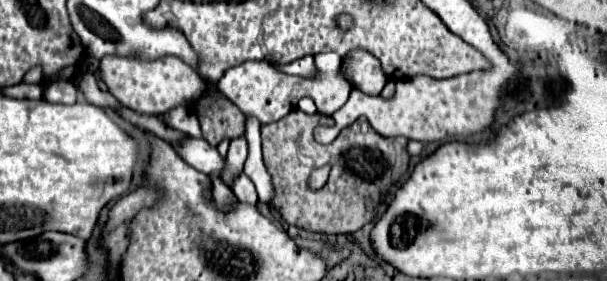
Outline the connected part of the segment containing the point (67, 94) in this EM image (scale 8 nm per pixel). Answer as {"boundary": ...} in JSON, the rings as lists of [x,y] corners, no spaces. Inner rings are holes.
{"boundary":[[[54,81],[44,89],[44,99],[50,103],[76,103],[76,85],[72,81]]]}

